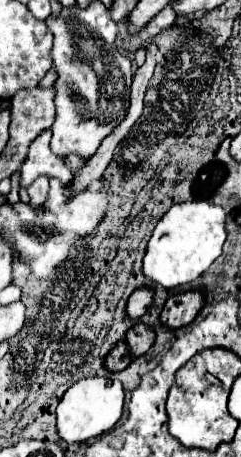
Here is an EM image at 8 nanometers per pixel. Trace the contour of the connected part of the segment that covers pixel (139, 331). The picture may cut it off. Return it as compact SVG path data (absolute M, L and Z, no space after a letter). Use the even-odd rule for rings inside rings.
M136 321L134 327L126 333L126 343L128 343L130 351L132 351L136 357L142 355L142 353L146 353L146 351L152 347L154 339L156 339L154 329L152 329L150 325L142 323L142 321Z

